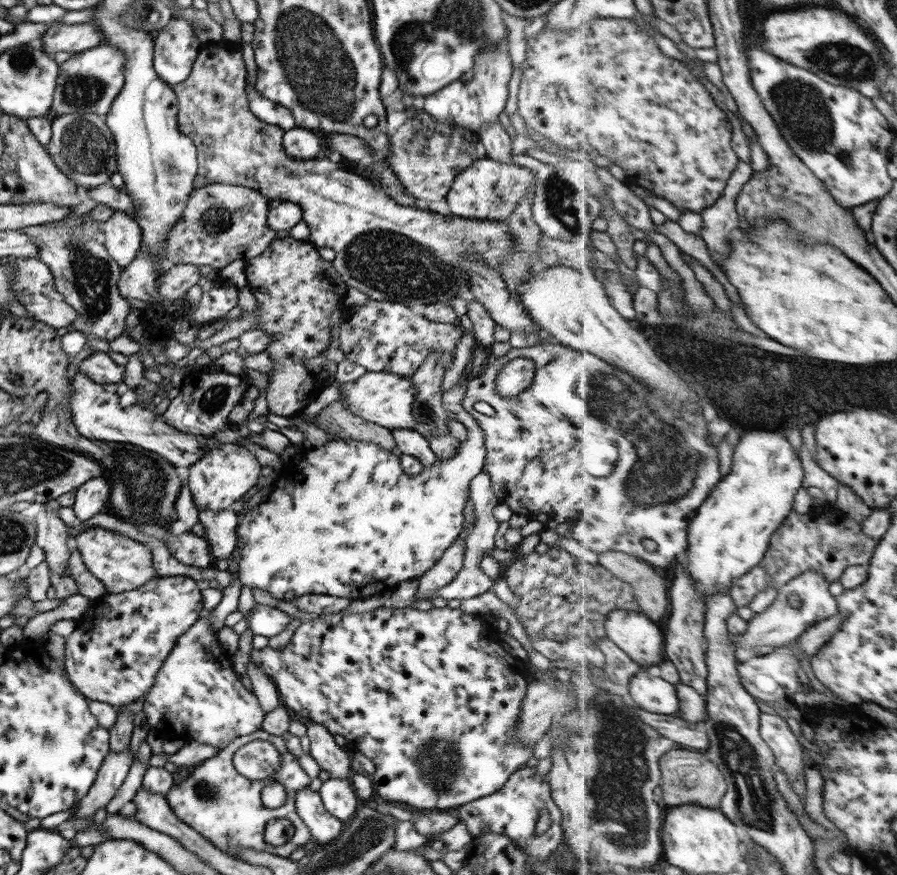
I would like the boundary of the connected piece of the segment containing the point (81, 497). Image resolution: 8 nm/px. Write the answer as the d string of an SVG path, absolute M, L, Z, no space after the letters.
M103 476L86 480L74 490L74 503L70 506L78 521L87 520L108 504L109 485Z

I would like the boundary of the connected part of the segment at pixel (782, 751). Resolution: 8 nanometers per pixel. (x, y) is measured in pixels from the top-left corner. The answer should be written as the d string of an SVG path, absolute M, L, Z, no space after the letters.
M761 713L760 718L762 719L762 722L761 722L762 738L766 740L767 745L771 748L771 751L774 751L774 755L776 756L777 767L780 770L785 770L785 774L787 774L788 782L789 784L791 784L791 788L793 788L793 791L795 792L795 794L799 796L799 800L801 800L801 806L803 806L803 810L804 810L805 796L807 796L807 786L805 786L805 775L803 775L803 770L805 770L805 760L803 760L803 750L801 750L801 744L799 744L799 742L797 741L797 736L795 736L795 734L791 732L791 728L789 728L789 724L787 724L785 718L782 718L779 715L771 715L771 714L763 714L763 713Z

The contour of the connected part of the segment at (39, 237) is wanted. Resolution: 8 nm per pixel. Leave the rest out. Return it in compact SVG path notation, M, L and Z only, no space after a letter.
M36 225L19 228L19 231L23 231L27 238L31 237L35 246L39 246L37 258L50 270L54 289L74 308L77 318L69 329L83 333L84 336L93 335L107 343L121 335L130 305L120 296L116 287L122 268L107 255L101 240L74 236L71 228L65 226L45 228Z

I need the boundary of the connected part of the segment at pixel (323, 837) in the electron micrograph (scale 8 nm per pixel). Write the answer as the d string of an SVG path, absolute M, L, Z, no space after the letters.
M303 787L295 792L295 813L309 829L314 842L323 846L335 840L341 834L341 821L328 814L319 794L309 787Z

